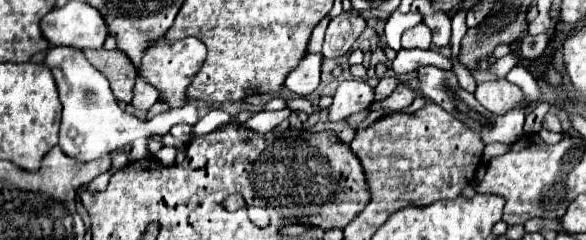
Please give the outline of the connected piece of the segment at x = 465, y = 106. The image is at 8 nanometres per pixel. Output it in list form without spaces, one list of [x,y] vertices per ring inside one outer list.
[[[423,67],[417,71],[417,93],[437,105],[441,105],[445,111],[449,111],[453,117],[463,121],[471,131],[477,131],[483,139],[483,143],[515,143],[523,135],[523,121],[525,121],[525,107],[513,107],[503,115],[495,115],[481,107],[473,93],[459,87],[457,77],[453,71],[443,71],[437,67]]]

